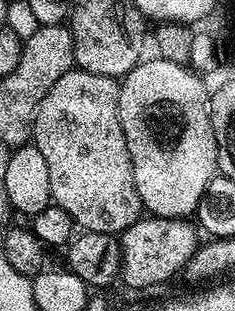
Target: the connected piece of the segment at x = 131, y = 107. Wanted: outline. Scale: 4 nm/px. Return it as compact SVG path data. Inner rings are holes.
M152 57L144 58L129 74L122 76L119 85L119 120L133 161L133 179L144 208L162 219L194 216L209 181L217 174L219 158L211 124L209 91L198 78L202 79L190 66Z

